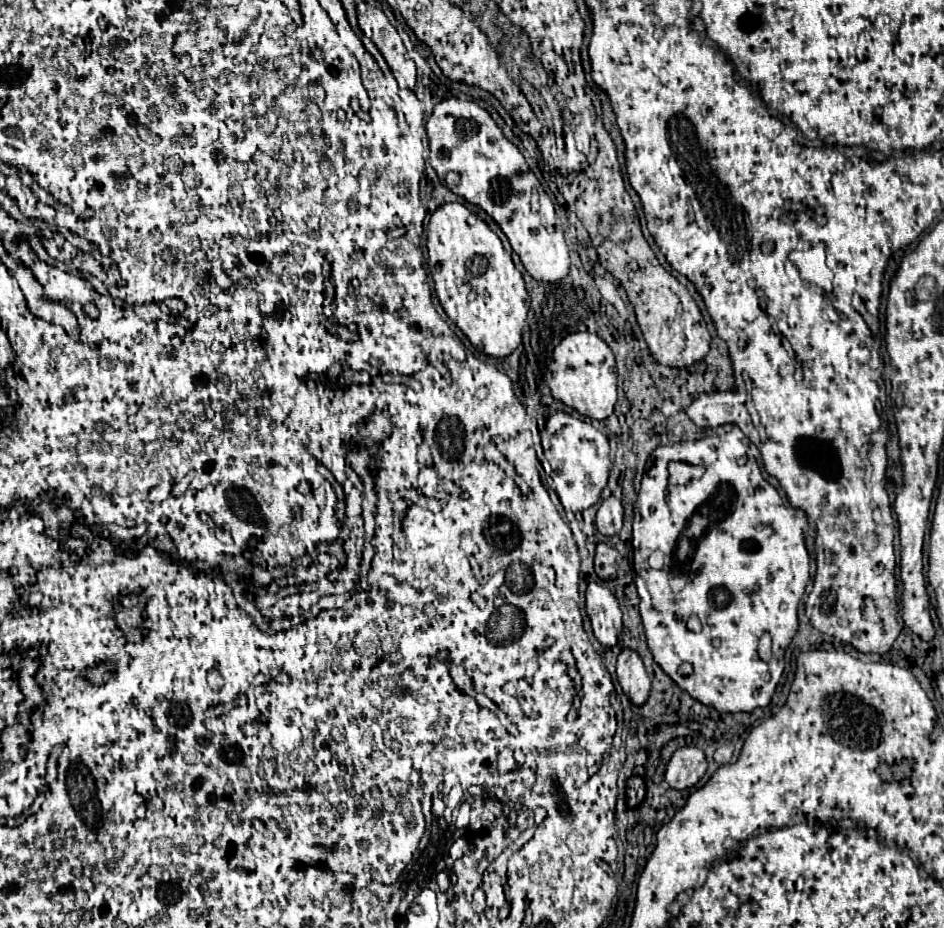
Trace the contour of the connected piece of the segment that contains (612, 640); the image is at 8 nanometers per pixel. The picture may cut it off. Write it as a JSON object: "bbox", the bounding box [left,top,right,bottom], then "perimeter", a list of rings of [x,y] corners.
{"bbox":[585,583,623,647],"perimeter":[[[589,583],[585,599],[587,599],[587,615],[591,619],[595,639],[607,647],[617,645],[617,637],[623,629],[621,623],[623,613],[615,595],[603,585]]]}

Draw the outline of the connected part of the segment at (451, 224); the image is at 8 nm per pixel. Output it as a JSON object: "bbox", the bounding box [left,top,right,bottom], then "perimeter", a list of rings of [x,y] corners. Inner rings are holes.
{"bbox":[427,203,529,357],"perimeter":[[[461,203],[441,205],[427,225],[429,271],[447,317],[465,333],[473,347],[491,357],[507,357],[521,345],[529,295],[523,275],[515,269],[501,239]]]}

